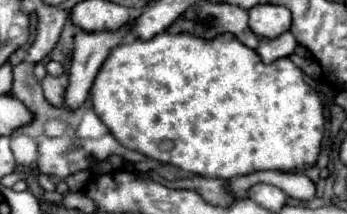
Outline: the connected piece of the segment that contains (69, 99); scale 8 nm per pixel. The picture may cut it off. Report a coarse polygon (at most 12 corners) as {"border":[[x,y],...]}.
{"border":[[78,32],[64,106],[88,99],[104,56],[128,38],[116,32]]}

